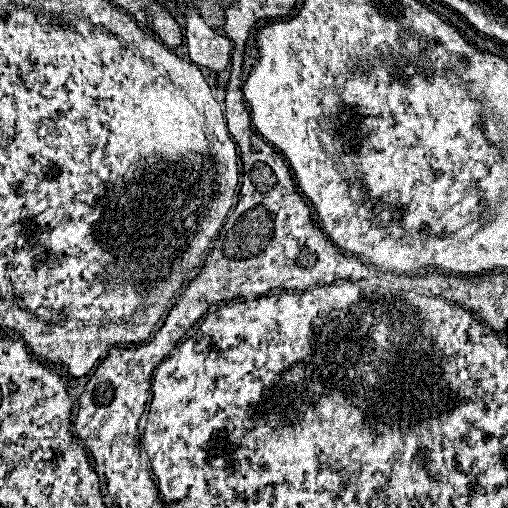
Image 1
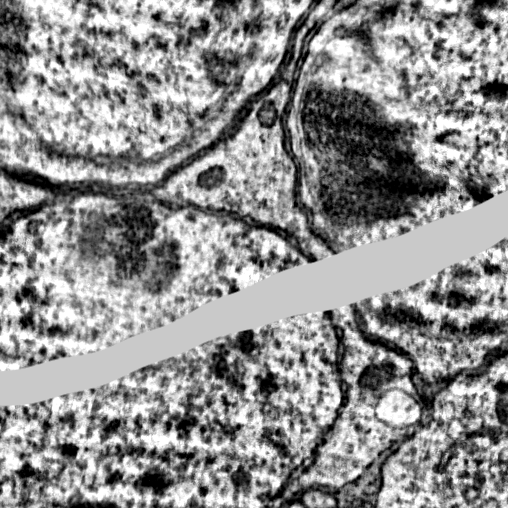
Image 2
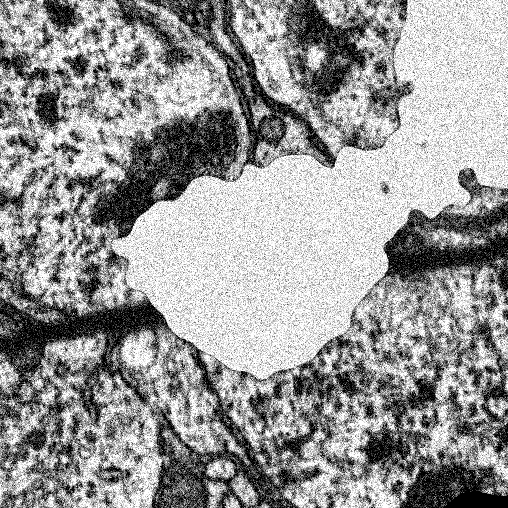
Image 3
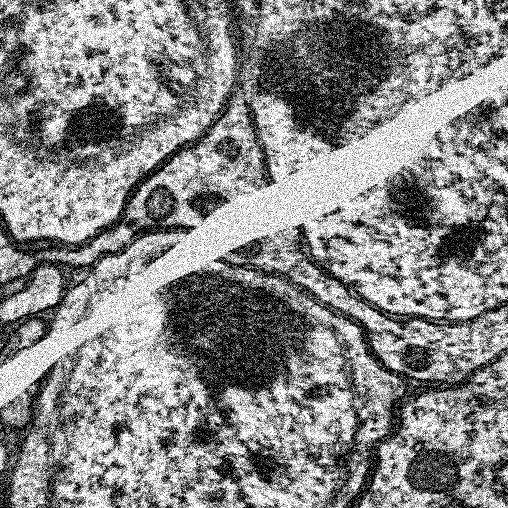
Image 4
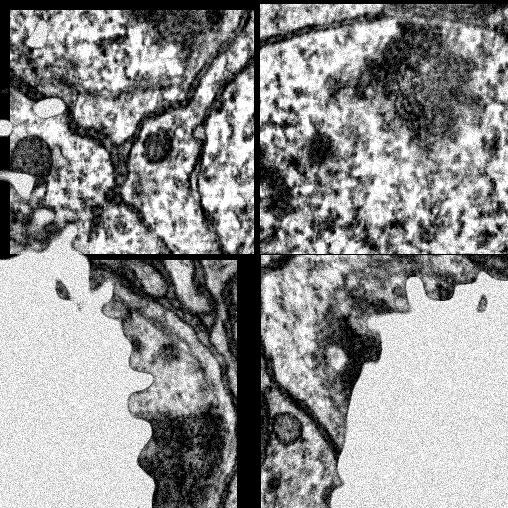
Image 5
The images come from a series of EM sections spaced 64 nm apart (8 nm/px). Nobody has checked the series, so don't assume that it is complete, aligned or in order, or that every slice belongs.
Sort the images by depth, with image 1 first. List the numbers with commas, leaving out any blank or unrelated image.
1, 4, 5, 3, 2

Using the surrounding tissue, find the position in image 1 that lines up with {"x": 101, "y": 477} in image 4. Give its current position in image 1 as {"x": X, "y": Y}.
{"x": 38, "y": 62}

